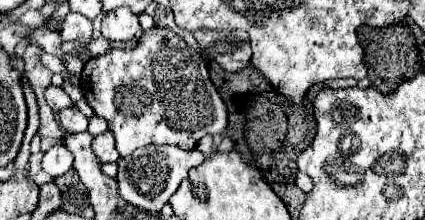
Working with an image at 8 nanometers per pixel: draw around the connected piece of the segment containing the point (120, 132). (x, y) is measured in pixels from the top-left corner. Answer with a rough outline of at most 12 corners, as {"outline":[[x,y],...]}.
{"outline":[[168,28],[88,60],[80,90],[122,158],[192,150],[226,106]]}

